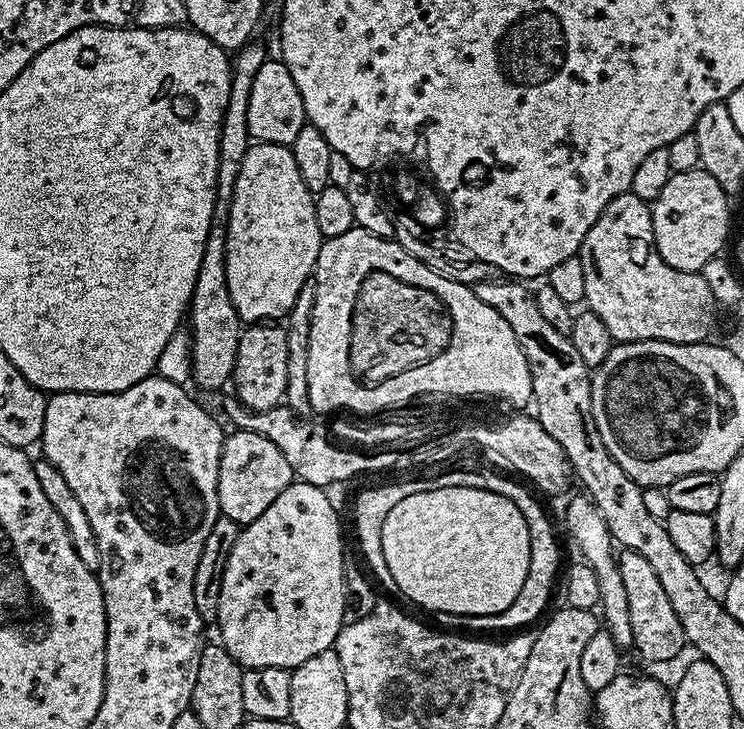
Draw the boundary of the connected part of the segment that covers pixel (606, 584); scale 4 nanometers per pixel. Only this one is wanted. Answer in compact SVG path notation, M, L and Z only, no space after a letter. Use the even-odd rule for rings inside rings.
M579 494L568 504L568 532L576 539L580 547L583 563L589 564L598 574L598 605L599 615L602 617L602 628L614 638L614 642L622 650L632 648L634 642L634 629L630 626L630 606L626 599L626 586L622 583L622 574L618 563L617 553L612 553L614 541L602 514L593 506L587 495ZM604 615L604 616L603 616Z

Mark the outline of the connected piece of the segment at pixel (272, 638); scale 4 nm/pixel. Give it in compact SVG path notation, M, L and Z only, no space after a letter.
M293 482L286 486L286 490L266 506L264 513L241 527L234 550L230 550L230 558L226 558L216 615L220 624L218 640L245 670L266 666L294 669L306 662L306 658L314 658L314 654L333 647L344 627L346 551L340 537L340 516L328 495L325 489L313 484Z

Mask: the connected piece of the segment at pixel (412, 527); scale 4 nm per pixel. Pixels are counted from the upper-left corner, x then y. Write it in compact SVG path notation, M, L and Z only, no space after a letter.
M436 487L396 501L380 541L398 592L448 616L493 616L506 610L530 570L530 534L522 510L485 488Z

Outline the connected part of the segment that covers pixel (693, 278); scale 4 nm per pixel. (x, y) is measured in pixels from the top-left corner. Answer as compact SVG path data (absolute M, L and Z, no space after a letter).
M626 191L618 194L598 214L598 222L590 226L586 238L579 250L582 271L586 273L587 311L598 314L602 322L606 322L606 330L610 330L613 341L629 344L639 340L661 340L671 344L699 344L707 341L716 324L718 305L706 278L700 272L683 272L674 270L658 254L654 242L654 222L649 201L638 198L638 194Z

